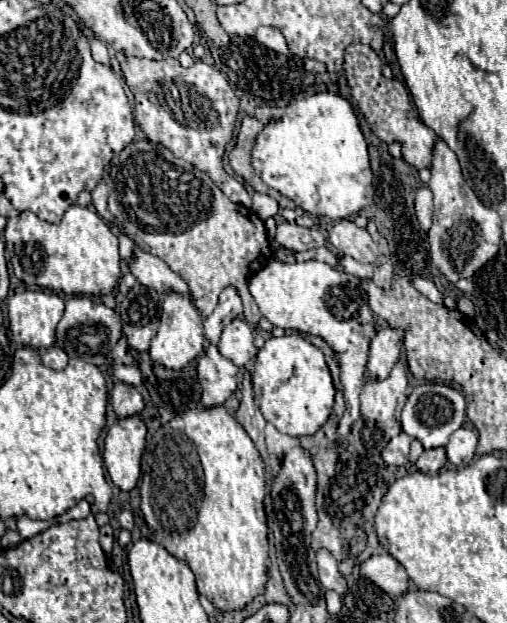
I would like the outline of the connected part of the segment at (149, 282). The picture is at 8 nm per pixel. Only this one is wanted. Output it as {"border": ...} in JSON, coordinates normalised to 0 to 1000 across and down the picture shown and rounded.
{"border":[[[278,398],[262,401],[262,411],[250,417],[250,427],[254,437],[290,462],[302,462],[310,469],[349,465],[357,472],[373,472],[373,459],[357,443],[341,440],[321,417],[294,404],[282,404]]]}

